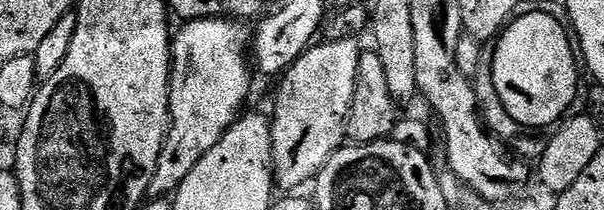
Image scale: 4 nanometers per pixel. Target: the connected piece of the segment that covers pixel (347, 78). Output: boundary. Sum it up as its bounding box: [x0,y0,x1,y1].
[270,38,364,191]

